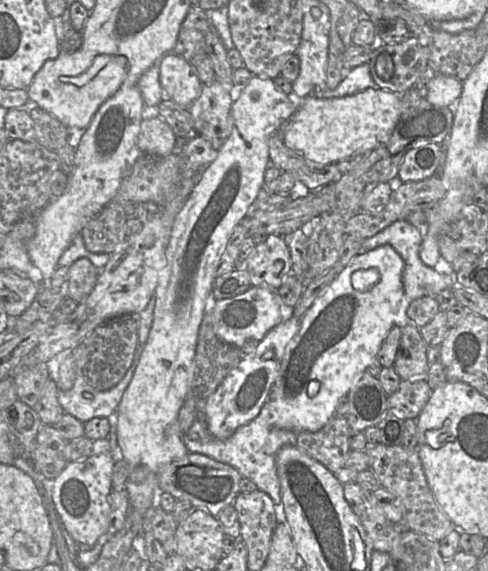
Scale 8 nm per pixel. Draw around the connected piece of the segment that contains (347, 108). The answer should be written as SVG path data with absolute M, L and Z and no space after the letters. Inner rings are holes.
M378 86L342 98L310 96L301 101L296 112L283 122L276 135L282 136L289 149L308 160L329 165L354 154L366 155L383 144L399 119L400 109L400 95Z

